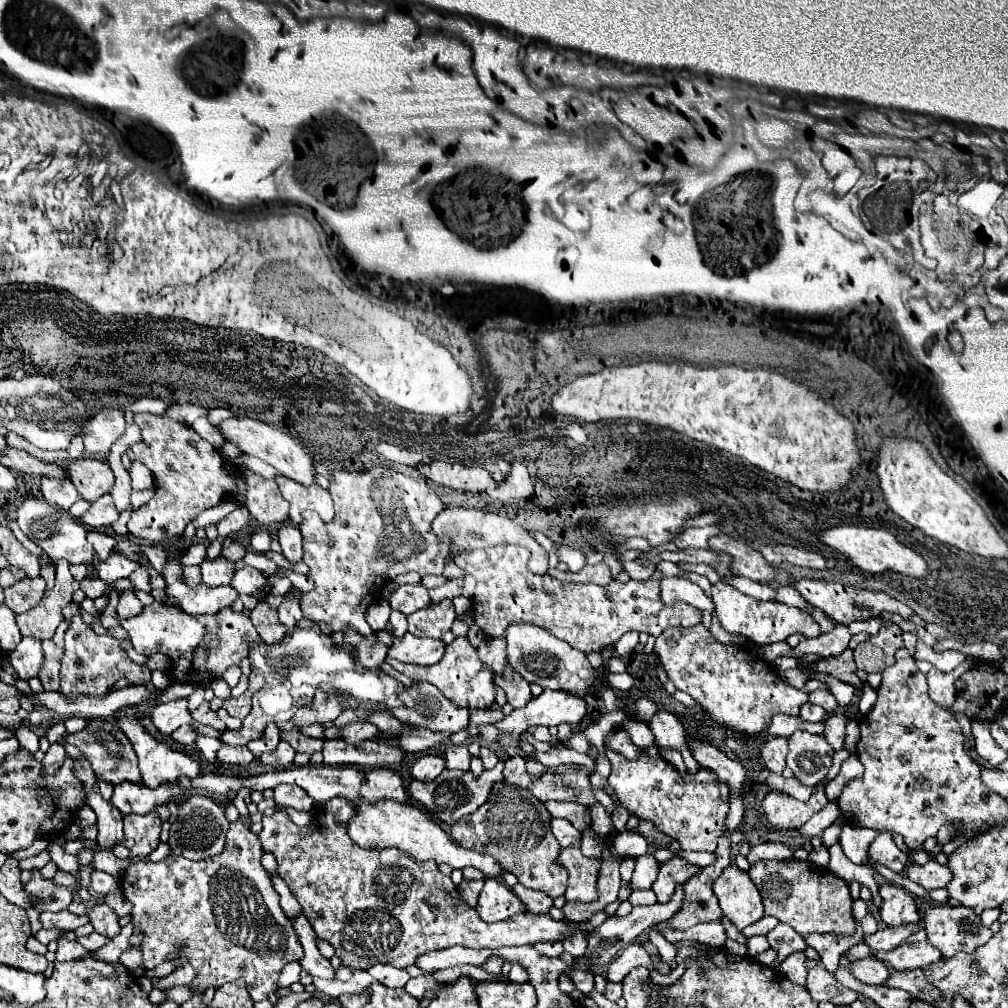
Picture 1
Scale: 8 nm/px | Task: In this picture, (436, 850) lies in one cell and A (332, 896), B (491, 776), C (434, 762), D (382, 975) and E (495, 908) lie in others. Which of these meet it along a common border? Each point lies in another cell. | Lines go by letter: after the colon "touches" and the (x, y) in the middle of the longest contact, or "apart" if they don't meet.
A: touches (384, 847)
B: touches (423, 809)
C: apart
D: apart
E: touches (494, 878)

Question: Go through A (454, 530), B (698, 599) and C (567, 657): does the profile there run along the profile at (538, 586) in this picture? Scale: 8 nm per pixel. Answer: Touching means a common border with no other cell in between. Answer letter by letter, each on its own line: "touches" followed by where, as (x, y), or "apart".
A: touches (510, 544)
B: touches (677, 600)
C: touches (547, 631)

